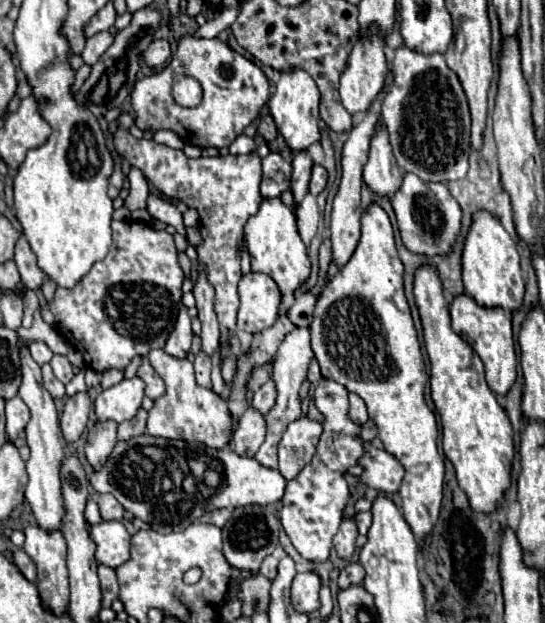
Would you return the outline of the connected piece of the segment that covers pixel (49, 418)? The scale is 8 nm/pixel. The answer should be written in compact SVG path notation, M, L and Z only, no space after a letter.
M21 348L21 372L23 372L23 384L19 388L21 400L31 410L31 420L27 424L27 444L31 450L31 458L27 460L27 474L29 484L25 488L25 498L37 518L39 528L53 532L63 530L63 518L65 518L65 502L61 494L61 460L65 456L63 442L61 442L61 428L59 428L59 416L53 404L51 394L45 390L41 380L41 368L31 358L29 348Z

